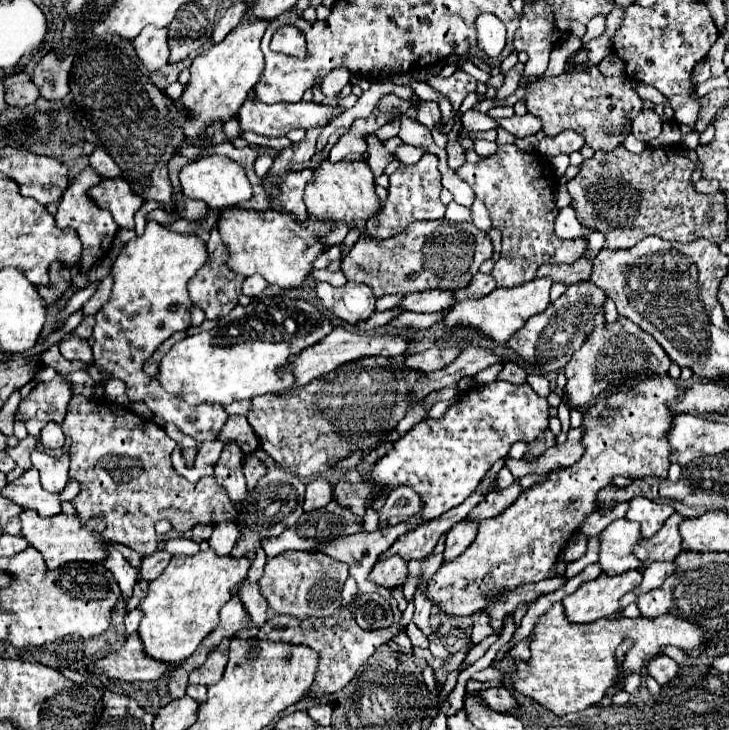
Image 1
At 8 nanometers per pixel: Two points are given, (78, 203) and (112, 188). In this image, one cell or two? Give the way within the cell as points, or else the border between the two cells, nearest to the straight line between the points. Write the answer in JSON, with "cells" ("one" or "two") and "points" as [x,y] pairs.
{"cells":"two","points":[[102,178],[99,184],[92,186],[88,190],[88,198],[94,200],[95,205],[98,205],[101,209],[109,210],[113,221],[120,228]]}

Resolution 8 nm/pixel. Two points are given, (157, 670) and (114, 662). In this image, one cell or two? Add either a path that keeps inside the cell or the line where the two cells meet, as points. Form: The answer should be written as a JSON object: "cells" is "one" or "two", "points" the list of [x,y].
{"cells":"one","points":[[134,674]]}

